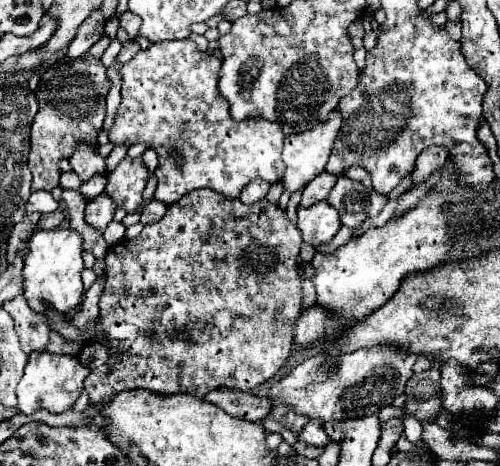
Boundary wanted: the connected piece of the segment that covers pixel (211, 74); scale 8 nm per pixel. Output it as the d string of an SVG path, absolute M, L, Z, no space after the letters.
M174 40L152 44L146 52L138 52L130 62L120 68L122 74L122 104L116 112L114 124L110 128L112 144L148 144L158 154L158 188L154 198L168 204L178 202L184 194L196 188L210 188L224 194L226 198L238 198L242 188L254 180L262 178L266 182L280 182L284 164L280 152L284 146L284 136L278 122L268 120L244 120L234 122L228 114L228 104L218 94L218 72L220 58L200 52L194 40Z

